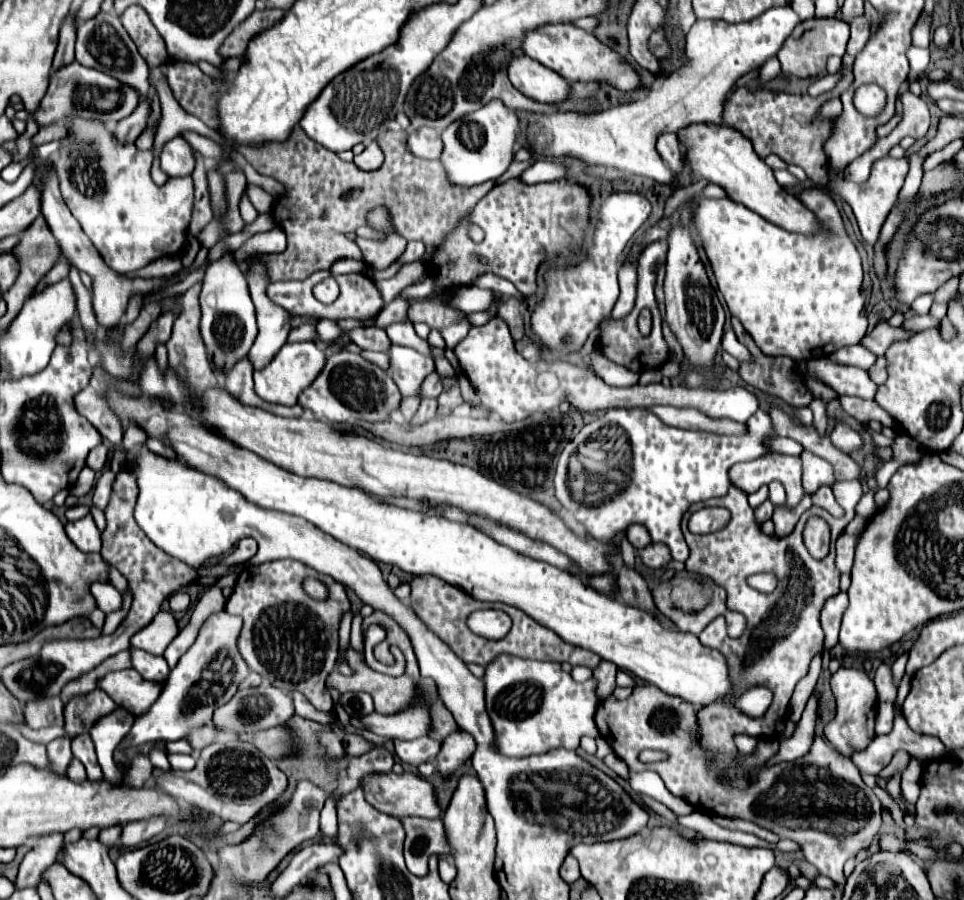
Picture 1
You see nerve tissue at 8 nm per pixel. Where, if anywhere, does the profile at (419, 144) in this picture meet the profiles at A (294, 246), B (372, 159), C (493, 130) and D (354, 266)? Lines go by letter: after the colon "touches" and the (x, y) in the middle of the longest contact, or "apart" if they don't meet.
A: touches (415, 154)
B: apart
C: touches (442, 144)
D: apart

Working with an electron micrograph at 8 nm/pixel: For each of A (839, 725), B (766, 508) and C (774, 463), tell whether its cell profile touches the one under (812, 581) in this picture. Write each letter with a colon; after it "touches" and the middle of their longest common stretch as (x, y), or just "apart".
A: apart
B: touches (755, 518)
C: touches (740, 489)

